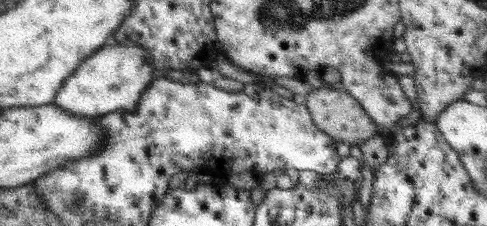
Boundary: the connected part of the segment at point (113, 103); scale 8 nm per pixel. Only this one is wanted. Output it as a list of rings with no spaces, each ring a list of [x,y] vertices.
[[[110,42],[79,64],[78,70],[60,87],[54,103],[72,114],[90,117],[133,109],[153,80],[153,62],[147,50],[139,44],[122,46]]]

